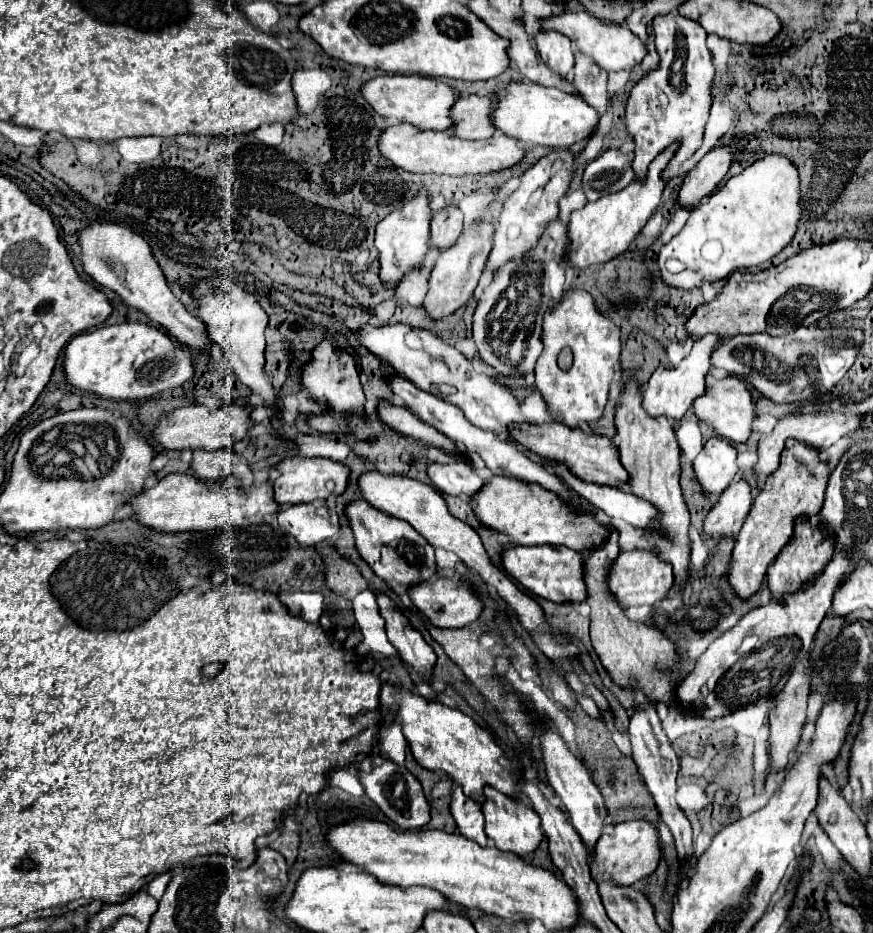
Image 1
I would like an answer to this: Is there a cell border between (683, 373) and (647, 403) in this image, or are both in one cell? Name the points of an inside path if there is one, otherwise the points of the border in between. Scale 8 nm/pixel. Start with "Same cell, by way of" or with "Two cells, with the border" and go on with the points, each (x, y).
Same cell, by way of (655, 401)

